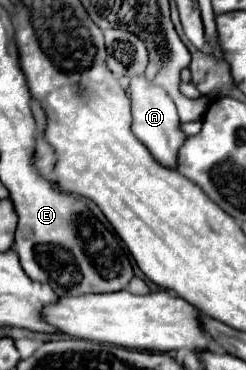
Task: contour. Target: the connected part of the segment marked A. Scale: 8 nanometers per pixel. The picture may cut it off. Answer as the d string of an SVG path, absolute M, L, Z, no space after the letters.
M145 74L133 76L129 90L133 100L133 134L149 148L153 156L157 156L157 160L161 160L163 166L175 168L177 150L187 136L179 130L179 116L177 116L173 100L169 100L167 92L161 86L149 82Z

